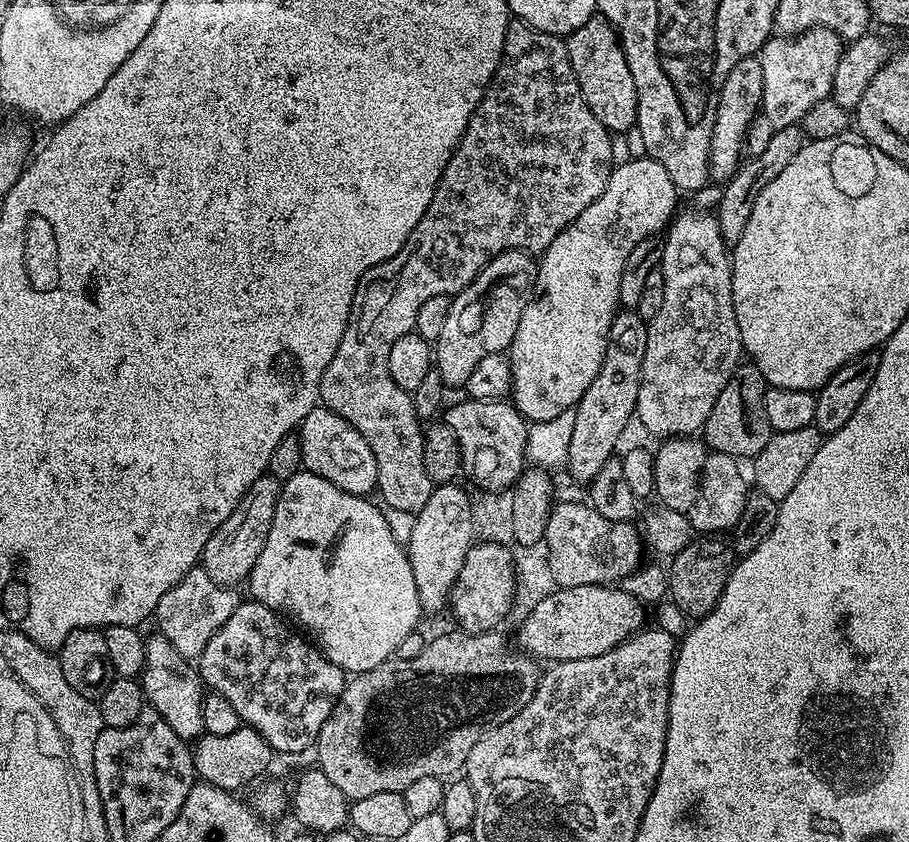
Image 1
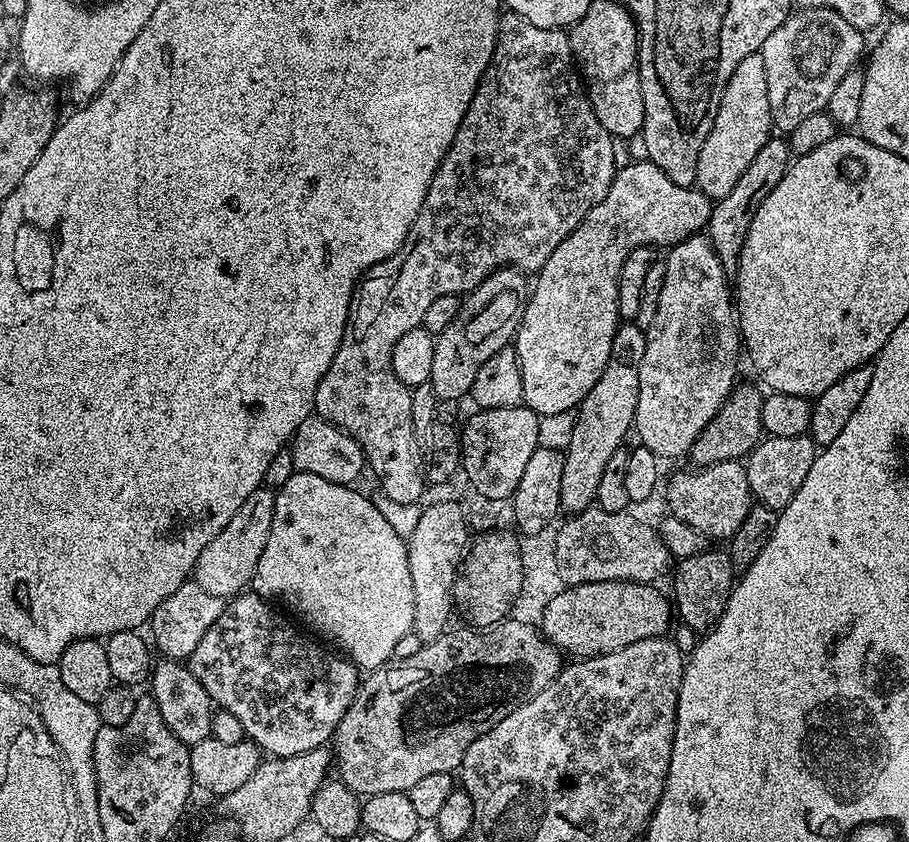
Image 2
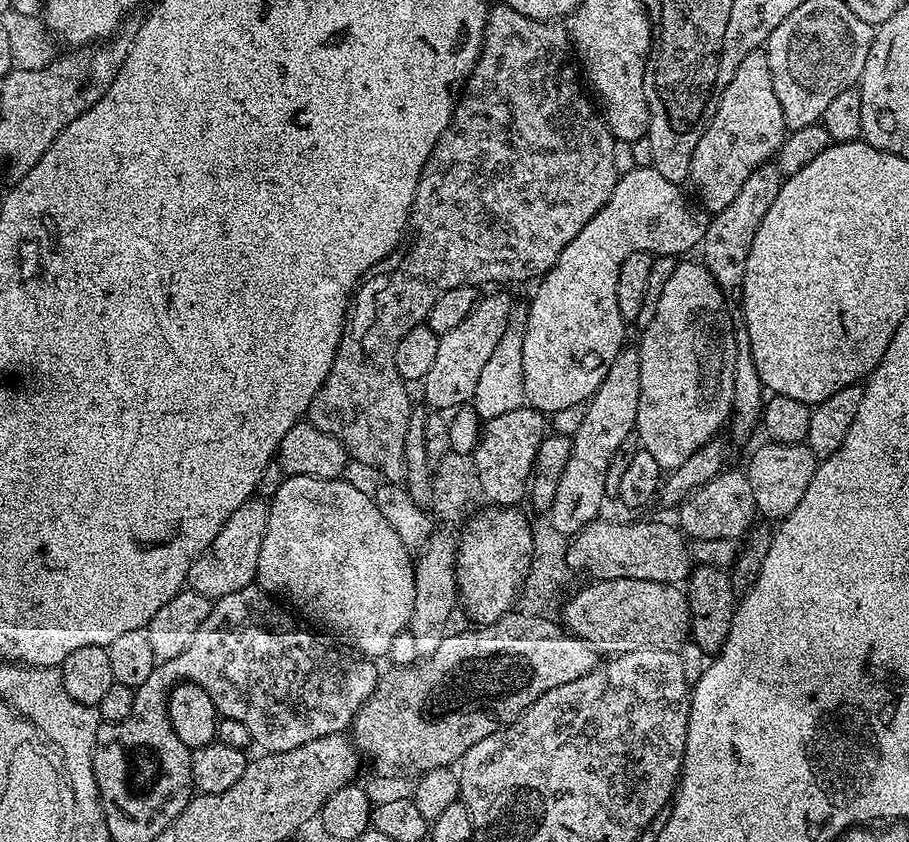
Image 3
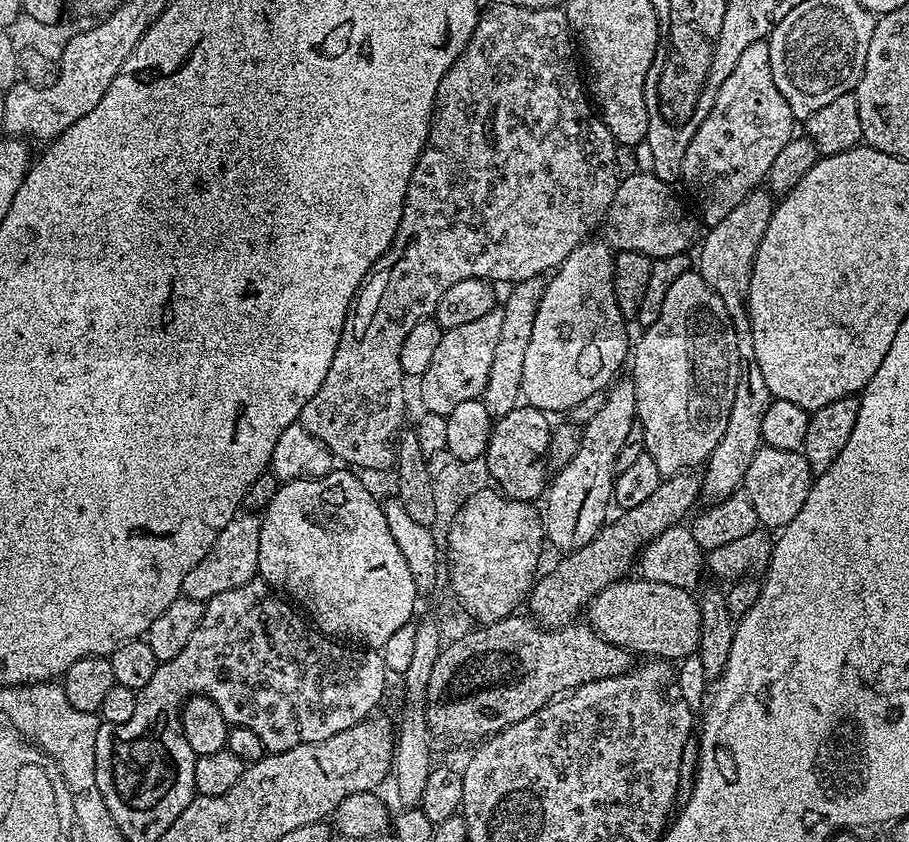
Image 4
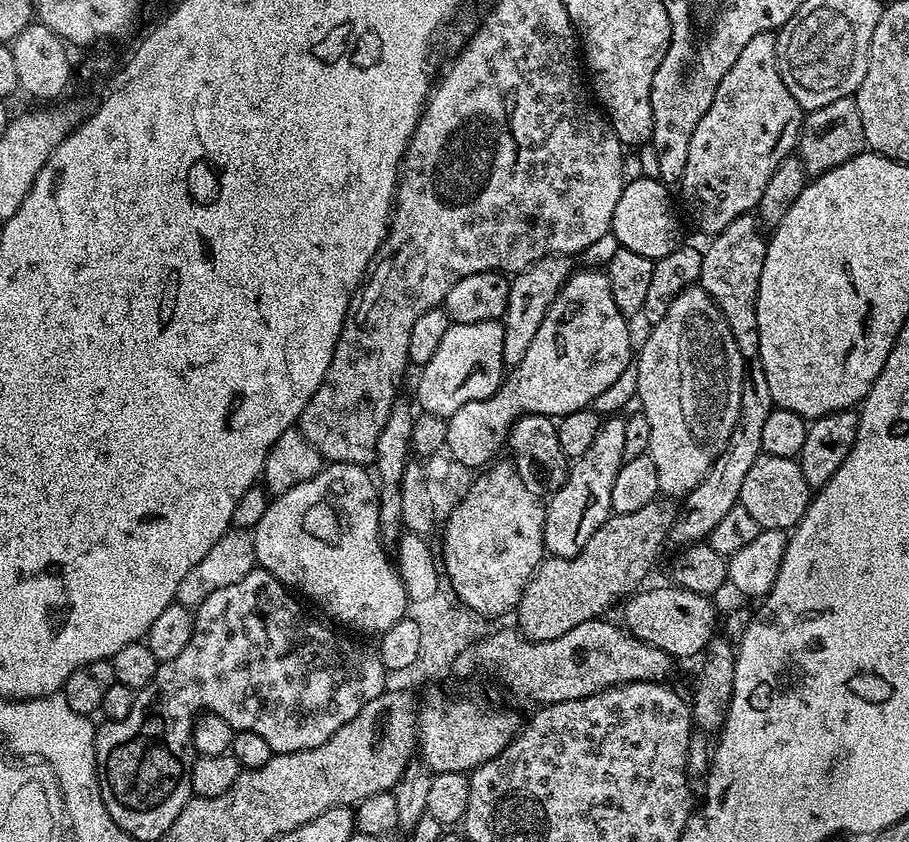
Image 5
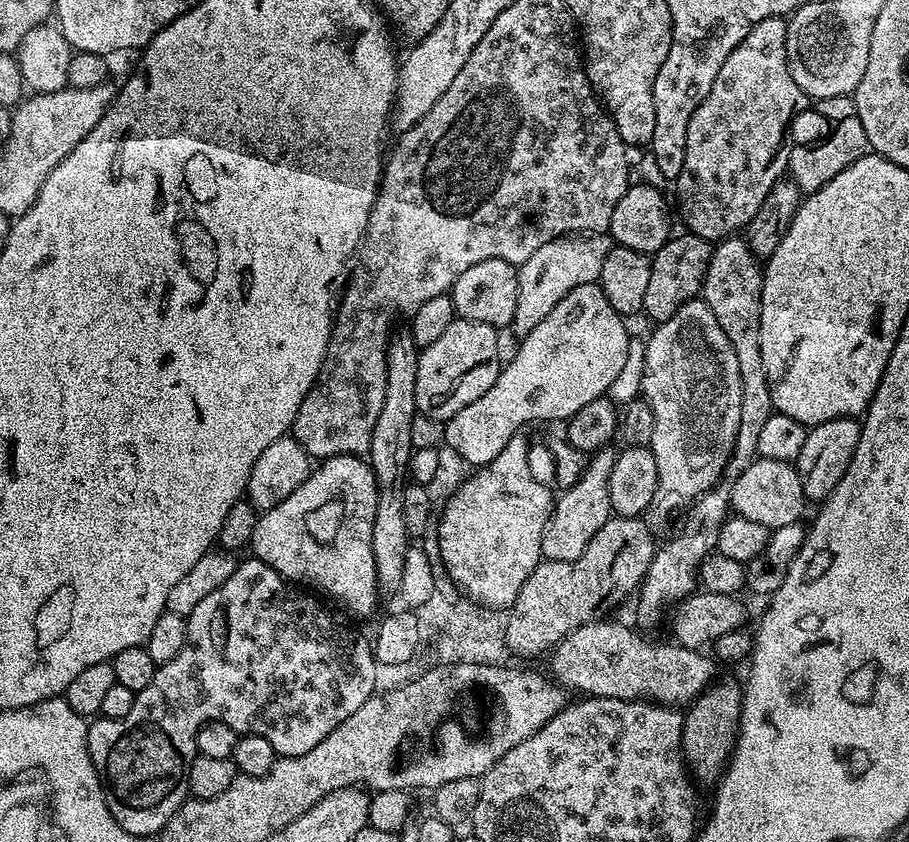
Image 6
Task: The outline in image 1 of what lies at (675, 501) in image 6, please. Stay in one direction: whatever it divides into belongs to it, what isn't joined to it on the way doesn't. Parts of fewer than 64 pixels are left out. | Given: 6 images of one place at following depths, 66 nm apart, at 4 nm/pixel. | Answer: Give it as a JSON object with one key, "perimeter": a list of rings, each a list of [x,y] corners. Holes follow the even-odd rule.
{"perimeter":[[[711,211],[683,212],[666,229],[664,257],[660,259],[659,266],[664,276],[666,294],[658,314],[647,321],[646,354],[634,413],[635,419],[644,423],[645,430],[659,438],[688,438],[699,433],[706,418],[710,418],[710,410],[714,410],[718,394],[722,394],[722,386],[726,386],[742,360],[738,318],[734,314],[732,301],[732,257],[729,245],[720,237],[720,223]]]}

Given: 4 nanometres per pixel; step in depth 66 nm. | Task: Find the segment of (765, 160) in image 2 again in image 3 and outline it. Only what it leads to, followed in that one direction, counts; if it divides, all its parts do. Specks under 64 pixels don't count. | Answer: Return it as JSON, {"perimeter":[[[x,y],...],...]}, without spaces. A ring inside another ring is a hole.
{"perimeter":[[[775,163],[763,164],[761,168],[754,170],[754,174],[750,174],[750,178],[746,178],[746,183],[742,186],[742,190],[738,190],[734,202],[730,202],[726,210],[717,212],[711,217],[704,235],[702,262],[710,270],[714,282],[718,282],[718,286],[726,294],[739,293],[743,289],[746,258],[750,254],[754,234],[762,218],[766,218],[766,210],[770,210],[774,198],[778,198],[781,183],[782,173]]]}

